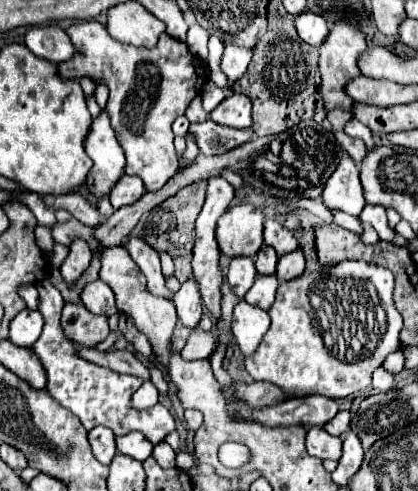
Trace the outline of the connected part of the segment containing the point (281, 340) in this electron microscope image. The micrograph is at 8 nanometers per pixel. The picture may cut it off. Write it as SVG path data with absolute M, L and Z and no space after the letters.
M358 260L340 262L338 270L346 270L346 278L354 278L354 282L362 282L362 286L374 286L374 298L378 298L378 302L382 302L382 310L386 310L386 330L382 330L378 346L374 346L374 350L370 350L366 358L358 358L358 362L342 362L342 358L334 358L334 354L330 354L330 350L322 346L322 330L318 330L318 314L314 314L314 302L310 302L314 286L322 286L322 274L304 272L302 276L280 284L276 292L276 302L268 310L272 318L270 330L266 332L258 350L244 360L246 370L254 380L276 384L288 394L288 398L304 398L320 394L338 400L370 388L372 372L384 362L384 358L390 352L400 348L398 334L402 330L402 318L392 302L394 276L390 274L390 270L382 266Z

